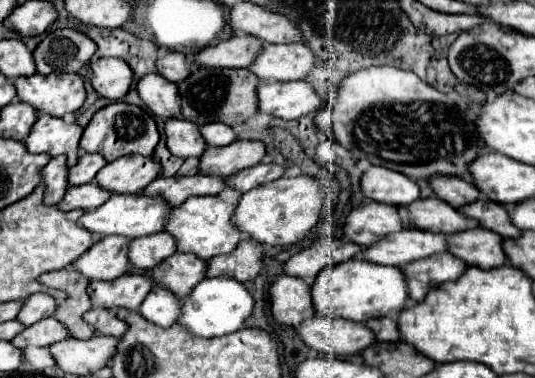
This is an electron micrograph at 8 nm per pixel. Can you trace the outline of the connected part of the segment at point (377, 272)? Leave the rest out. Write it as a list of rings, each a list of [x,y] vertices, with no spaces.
[[[351,258],[347,262],[341,264],[333,264],[325,270],[321,270],[317,274],[317,280],[311,284],[311,300],[313,300],[313,308],[319,316],[327,316],[327,318],[345,318],[345,320],[353,320],[353,322],[367,322],[371,318],[381,318],[391,310],[403,310],[405,302],[407,302],[407,284],[403,278],[401,268],[397,266],[379,266],[361,258]]]

